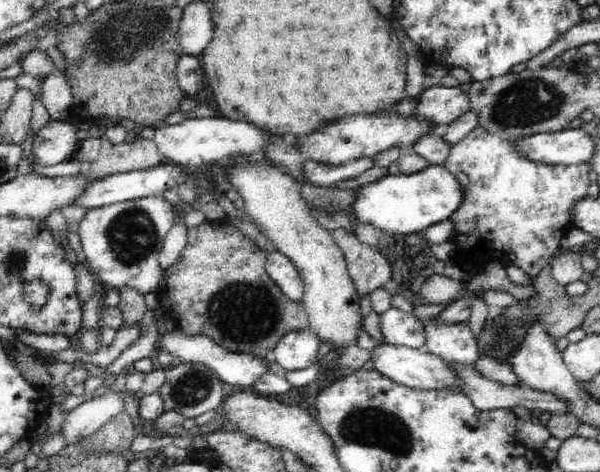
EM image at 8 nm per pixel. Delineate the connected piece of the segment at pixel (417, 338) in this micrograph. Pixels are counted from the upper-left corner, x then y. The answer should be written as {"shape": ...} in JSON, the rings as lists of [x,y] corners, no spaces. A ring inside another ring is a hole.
{"shape":[[[391,307],[388,311],[379,314],[380,318],[380,330],[384,334],[384,340],[387,344],[394,346],[408,347],[412,349],[423,349],[425,346],[425,335],[424,335],[424,326],[421,323],[425,320],[416,318],[411,313],[400,310],[399,308]]]}

